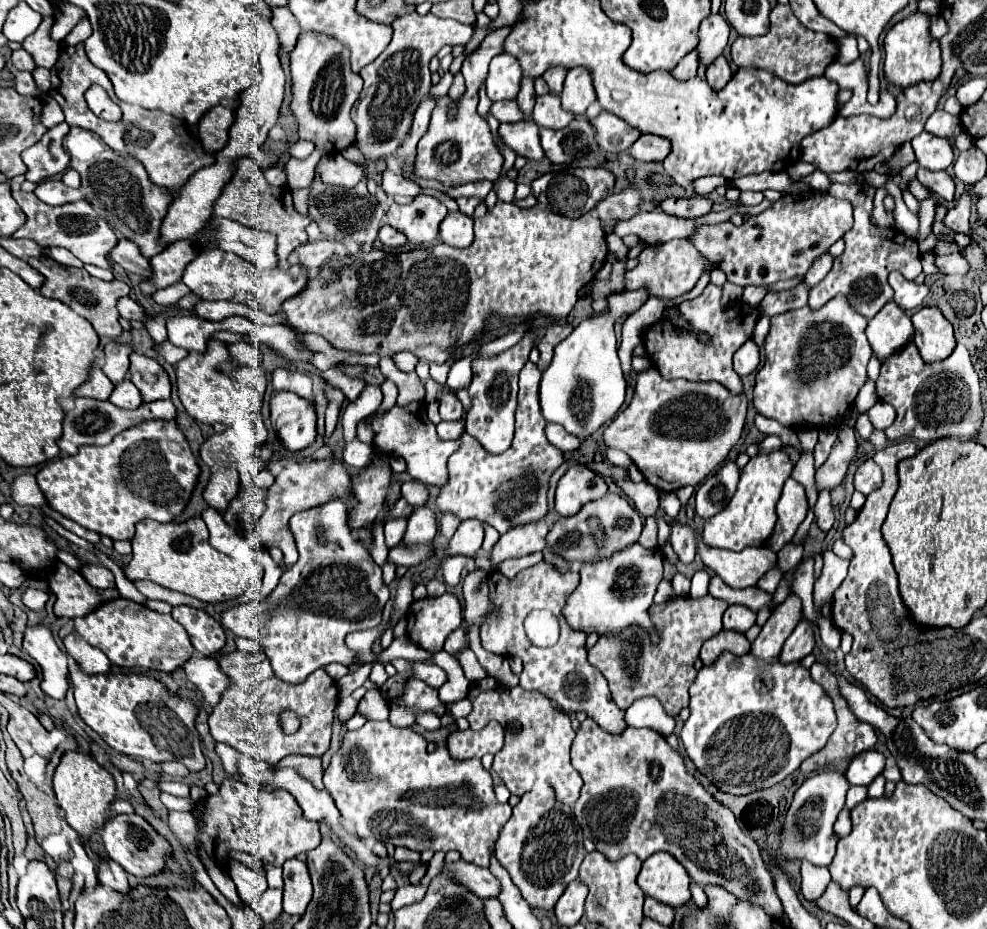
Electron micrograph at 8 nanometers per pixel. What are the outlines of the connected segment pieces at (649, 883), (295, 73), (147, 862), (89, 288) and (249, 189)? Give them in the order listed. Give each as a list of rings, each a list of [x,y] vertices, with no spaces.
[[[656,853],[648,857],[638,875],[638,885],[644,895],[672,905],[674,909],[684,907],[692,899],[688,887],[690,877],[670,853]]]
[[[304,31],[298,37],[292,61],[292,81],[294,97],[292,111],[298,119],[300,139],[316,143],[318,149],[328,153],[340,153],[356,137],[356,125],[350,117],[350,109],[362,91],[362,77],[350,69],[350,51],[344,43],[324,33]]]
[[[136,813],[114,815],[108,821],[108,825],[104,825],[104,829],[100,831],[100,837],[104,841],[108,857],[122,865],[134,877],[152,877],[162,873],[166,869],[166,857],[172,857],[172,847],[168,839],[162,837],[144,817]]]
[[[30,257],[28,263],[40,271],[46,279],[44,279],[44,285],[40,287],[40,293],[44,297],[52,297],[52,299],[60,299],[64,303],[68,303],[76,313],[82,313],[84,319],[88,319],[96,333],[100,337],[110,337],[110,339],[118,339],[124,331],[118,323],[118,309],[116,309],[116,301],[124,295],[130,293],[130,287],[124,283],[124,281],[102,281],[102,279],[96,279],[92,277],[86,269],[76,269],[76,267],[66,267],[62,263],[56,263],[54,259],[50,257]]]
[[[244,157],[244,161],[240,161],[240,169],[236,169],[236,177],[232,177],[232,181],[228,181],[228,185],[224,187],[224,193],[220,193],[220,199],[216,199],[214,215],[232,219],[244,227],[276,233],[278,253],[280,253],[278,269],[288,269],[290,267],[288,255],[298,245],[308,241],[306,225],[310,223],[310,219],[306,215],[300,215],[294,209],[290,189],[276,189],[276,187],[268,185],[264,173],[256,167],[256,163],[250,157]]]

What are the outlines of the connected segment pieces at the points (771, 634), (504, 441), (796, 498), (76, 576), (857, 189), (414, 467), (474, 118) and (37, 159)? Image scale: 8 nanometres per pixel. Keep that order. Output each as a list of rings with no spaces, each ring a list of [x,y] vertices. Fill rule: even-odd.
[[[788,595],[788,599],[776,607],[772,617],[762,627],[758,639],[752,643],[752,653],[764,661],[776,659],[782,651],[784,641],[790,637],[794,627],[802,619],[802,601],[798,595]]]
[[[526,333],[520,343],[514,347],[498,353],[498,355],[484,355],[472,359],[472,383],[470,383],[470,397],[472,407],[466,413],[466,433],[472,435],[486,451],[490,453],[504,453],[510,449],[514,439],[514,413],[516,413],[516,395],[518,395],[518,373],[528,361],[532,347],[536,345],[536,335]]]
[[[794,479],[786,481],[776,511],[778,511],[778,523],[772,537],[768,539],[768,547],[772,551],[780,551],[794,537],[798,525],[806,517],[806,511],[808,511],[806,493],[798,481]]]
[[[58,561],[50,573],[48,585],[56,595],[56,617],[84,617],[92,613],[100,603],[120,597],[118,589],[94,589],[82,575]]]
[[[858,181],[852,185],[842,185],[834,183],[832,189],[828,191],[836,199],[848,199],[854,207],[854,227],[844,235],[846,249],[840,257],[834,259],[834,265],[830,273],[812,287],[808,305],[812,309],[820,309],[824,303],[828,303],[836,295],[846,295],[852,303],[852,307],[862,313],[866,319],[872,319],[894,295],[892,287],[888,285],[888,273],[898,271],[902,273],[908,281],[916,279],[922,273],[920,265],[920,251],[918,243],[896,229],[878,229],[872,225],[870,215],[872,215],[872,201],[874,201],[874,187]]]
[[[412,403],[406,407],[394,405],[388,413],[372,419],[374,429],[374,447],[386,455],[400,455],[408,463],[408,473],[412,479],[426,485],[446,485],[448,483],[448,457],[460,449],[460,439],[442,441],[436,433],[436,425],[428,421],[424,403]]]
[[[508,27],[496,29],[482,41],[476,53],[464,59],[462,75],[466,75],[466,91],[458,101],[452,101],[448,95],[436,99],[430,127],[418,143],[418,157],[416,157],[416,167],[414,167],[416,175],[424,179],[436,179],[444,187],[458,187],[458,185],[480,181],[480,179],[496,181],[500,177],[504,157],[494,145],[490,125],[486,123],[484,117],[478,115],[476,107],[478,107],[478,89],[488,75],[488,65],[492,57],[502,51],[500,41],[504,41],[504,33],[508,33]]]
[[[62,123],[58,127],[52,127],[40,139],[40,143],[32,145],[30,149],[26,149],[22,153],[24,163],[28,165],[26,181],[40,183],[42,179],[46,179],[46,177],[50,177],[54,173],[66,171],[70,159],[68,159],[68,153],[64,153],[62,139],[66,137],[68,131],[70,131],[70,127],[66,123]]]

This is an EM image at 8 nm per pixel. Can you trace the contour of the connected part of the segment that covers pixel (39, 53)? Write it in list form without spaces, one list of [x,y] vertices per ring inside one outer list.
[[[44,17],[38,29],[24,39],[24,43],[28,43],[26,49],[36,59],[36,65],[46,67],[46,69],[54,67],[54,61],[58,61],[58,49],[60,49],[58,41],[50,41],[52,39],[50,27],[52,27],[52,17]]]

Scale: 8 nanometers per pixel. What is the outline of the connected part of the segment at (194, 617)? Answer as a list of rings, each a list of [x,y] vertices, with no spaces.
[[[178,605],[172,609],[172,617],[188,631],[194,649],[202,655],[212,657],[226,645],[226,633],[222,625],[208,613],[188,605]]]

